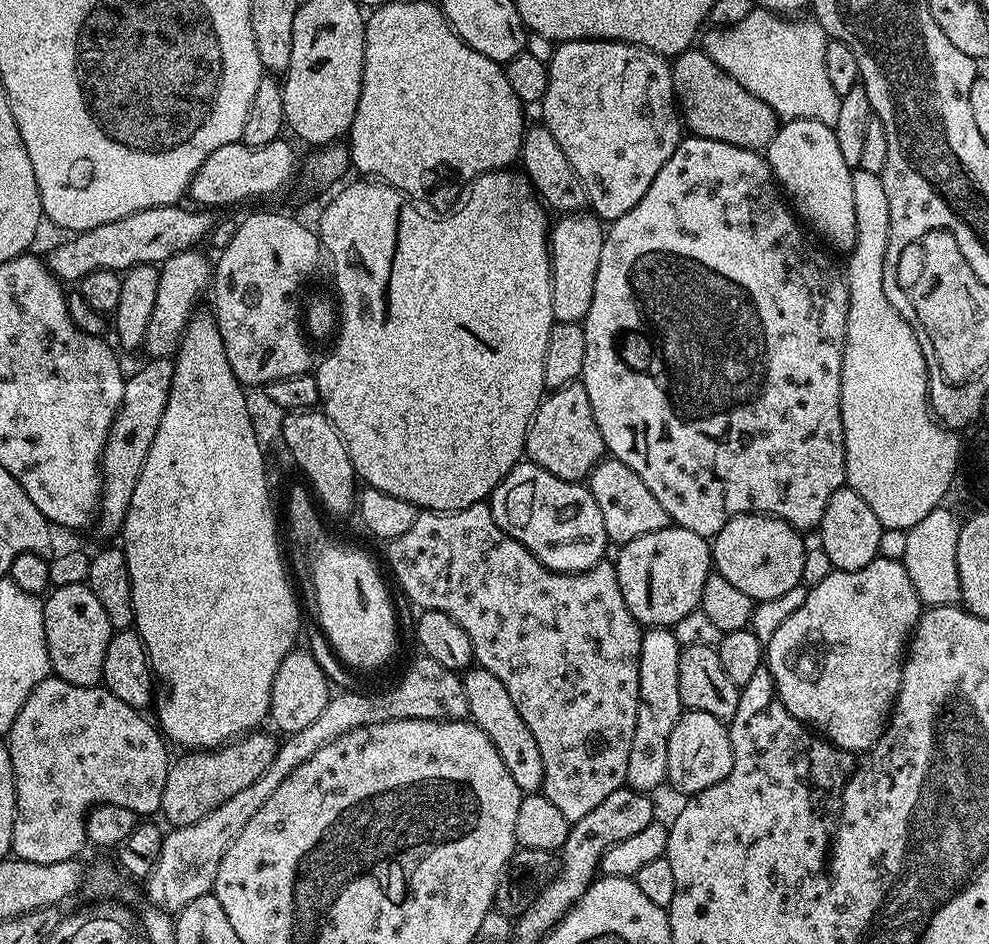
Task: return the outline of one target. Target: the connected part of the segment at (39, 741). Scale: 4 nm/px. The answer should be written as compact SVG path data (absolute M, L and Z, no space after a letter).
M49 674L48 677L42 682L38 682L38 686L34 686L34 690L30 694L30 698L26 698L26 702L18 710L18 718L14 718L14 726L10 726L10 730L6 733L6 743L8 745L8 753L12 759L12 769L16 775L16 817L14 818L14 834L12 835L12 850L11 855L18 860L25 860L26 862L38 862L44 860L44 824L52 824L52 820L76 820L76 828L84 828L84 817L88 814L89 808L94 808L98 804L113 804L114 806L126 806L126 810L134 810L137 817L148 818L148 816L153 812L153 814L159 813L160 803L162 802L162 786L166 786L166 774L168 773L168 765L170 763L170 755L164 749L164 744L166 745L165 737L162 735L159 727L151 719L150 721L144 717L141 709L131 708L126 702L122 702L115 696L113 692L108 691L107 688L103 686L97 686L95 688L87 688L86 686L74 686L70 682L65 680L60 680L55 674Z

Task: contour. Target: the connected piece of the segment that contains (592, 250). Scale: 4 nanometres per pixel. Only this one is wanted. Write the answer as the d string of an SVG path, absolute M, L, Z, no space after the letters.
M587 211L569 212L551 225L548 234L548 257L552 259L552 319L557 324L584 321L590 310L590 298L594 298L594 278L598 278L598 262L602 258L605 225L595 215Z

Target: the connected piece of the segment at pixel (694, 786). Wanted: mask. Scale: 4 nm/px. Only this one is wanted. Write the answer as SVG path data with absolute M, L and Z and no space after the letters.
M681 711L674 730L670 730L670 750L666 754L668 763L667 783L673 784L685 797L706 790L732 769L732 743L728 737L728 724L705 712Z

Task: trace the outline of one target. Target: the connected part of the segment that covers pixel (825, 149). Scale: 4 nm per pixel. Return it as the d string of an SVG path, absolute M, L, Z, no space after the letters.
M790 120L781 123L773 140L766 147L766 159L772 168L772 175L776 177L776 183L790 201L797 217L829 249L837 248L841 254L851 252L856 241L852 181L854 169L842 159L835 127L817 120Z

